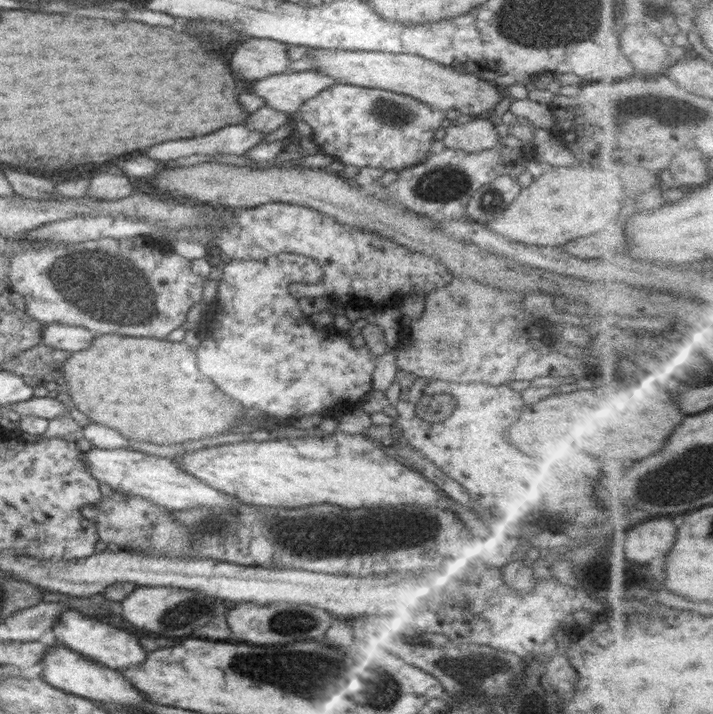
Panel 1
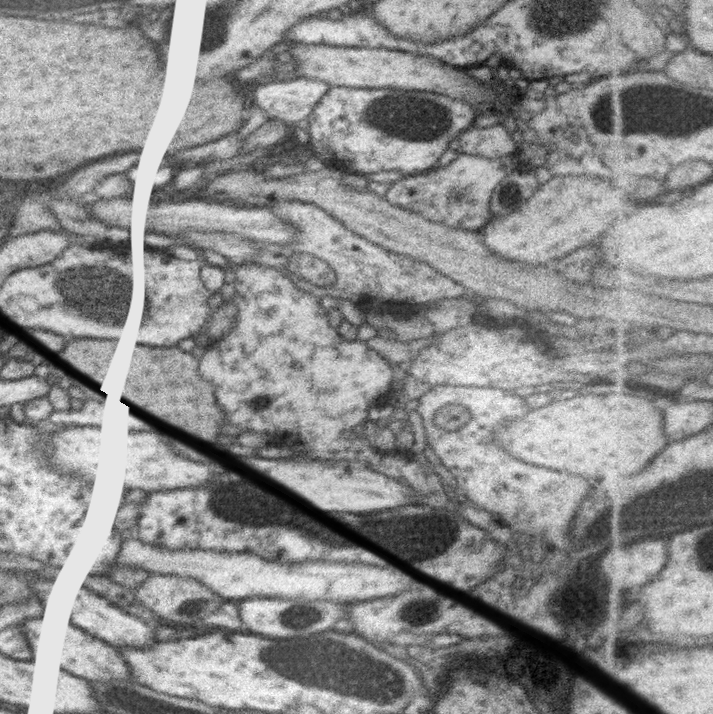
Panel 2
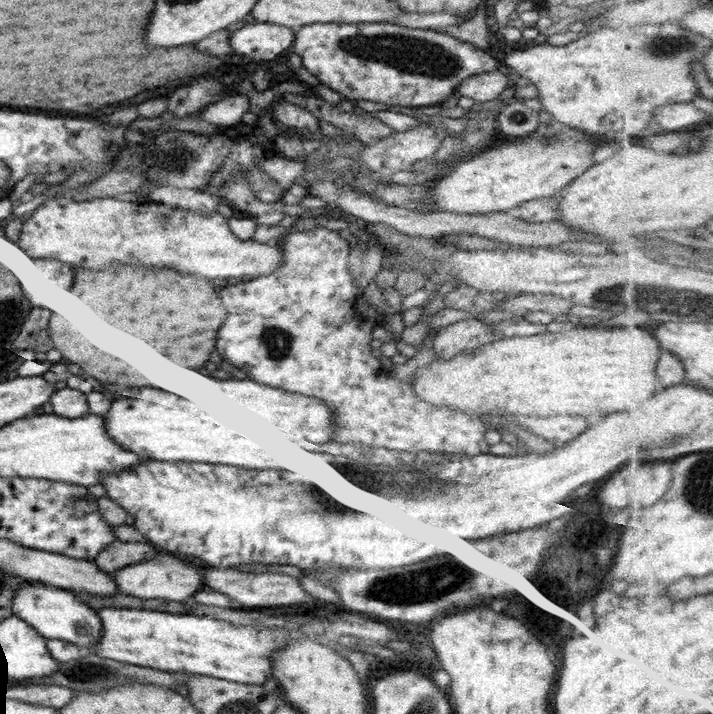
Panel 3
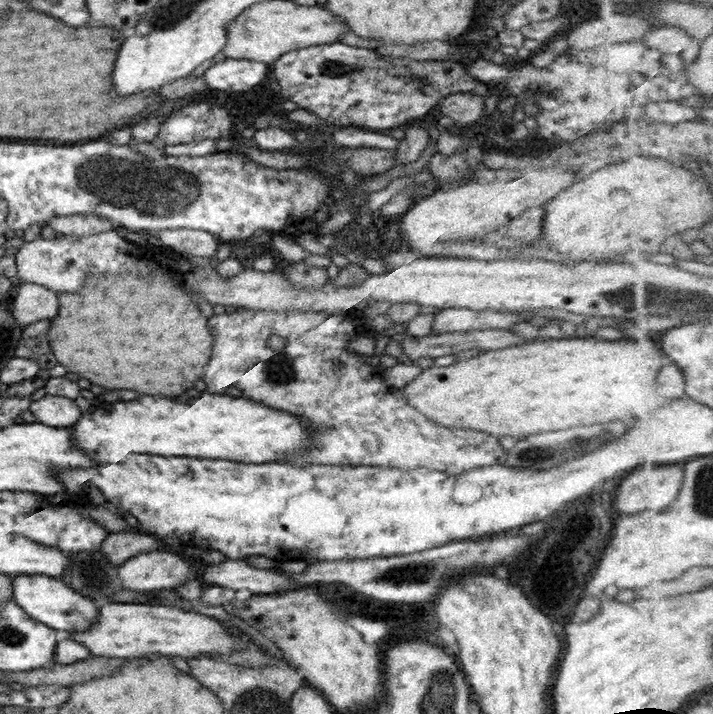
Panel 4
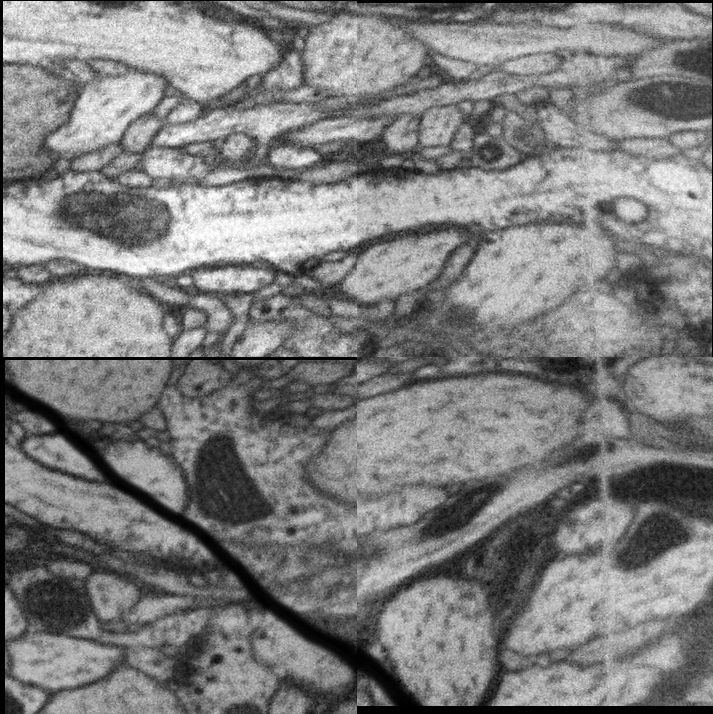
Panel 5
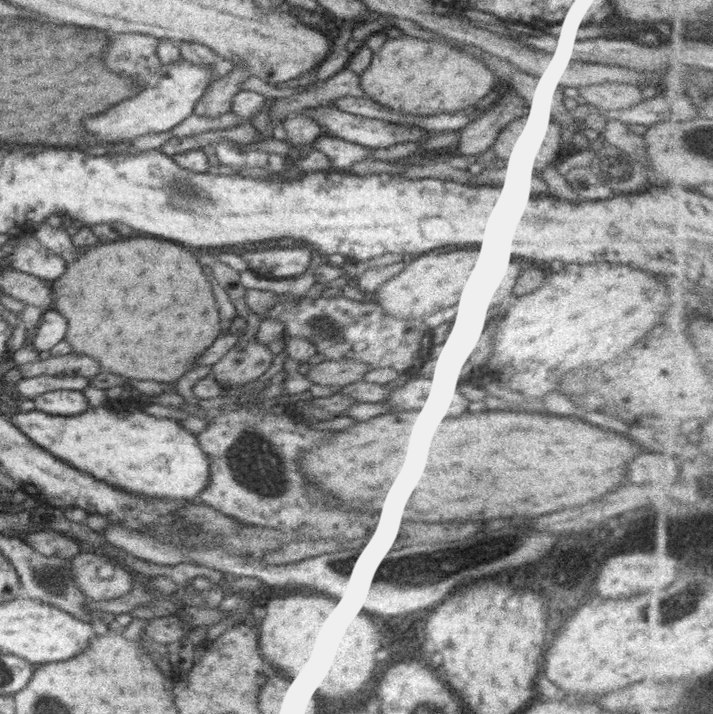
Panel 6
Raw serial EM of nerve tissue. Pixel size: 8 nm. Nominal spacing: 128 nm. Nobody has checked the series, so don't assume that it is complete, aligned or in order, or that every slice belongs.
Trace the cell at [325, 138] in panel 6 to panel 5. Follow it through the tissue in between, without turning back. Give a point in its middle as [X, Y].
[283, 156]

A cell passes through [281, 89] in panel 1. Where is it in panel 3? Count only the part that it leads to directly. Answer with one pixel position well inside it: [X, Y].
[262, 41]

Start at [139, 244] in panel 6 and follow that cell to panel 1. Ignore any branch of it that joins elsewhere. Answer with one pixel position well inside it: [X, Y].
[150, 390]

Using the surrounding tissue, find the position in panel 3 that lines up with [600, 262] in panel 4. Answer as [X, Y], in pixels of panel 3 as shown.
[591, 257]

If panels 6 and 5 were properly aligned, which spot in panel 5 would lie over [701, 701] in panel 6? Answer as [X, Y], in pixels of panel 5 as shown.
[663, 654]

